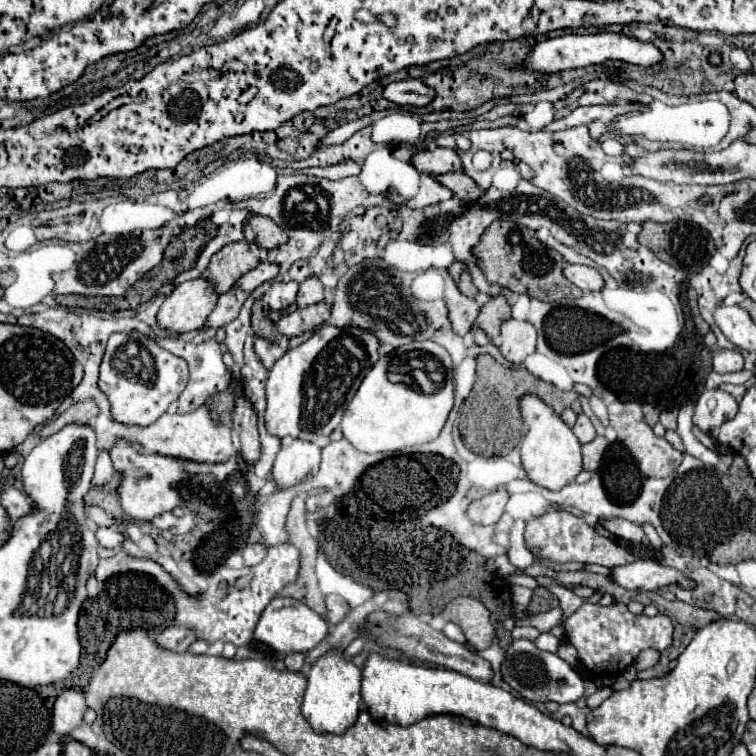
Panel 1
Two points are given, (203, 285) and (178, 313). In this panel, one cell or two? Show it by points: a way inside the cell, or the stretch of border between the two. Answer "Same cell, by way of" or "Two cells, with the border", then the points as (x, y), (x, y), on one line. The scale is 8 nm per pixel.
Same cell, by way of (185, 296)

